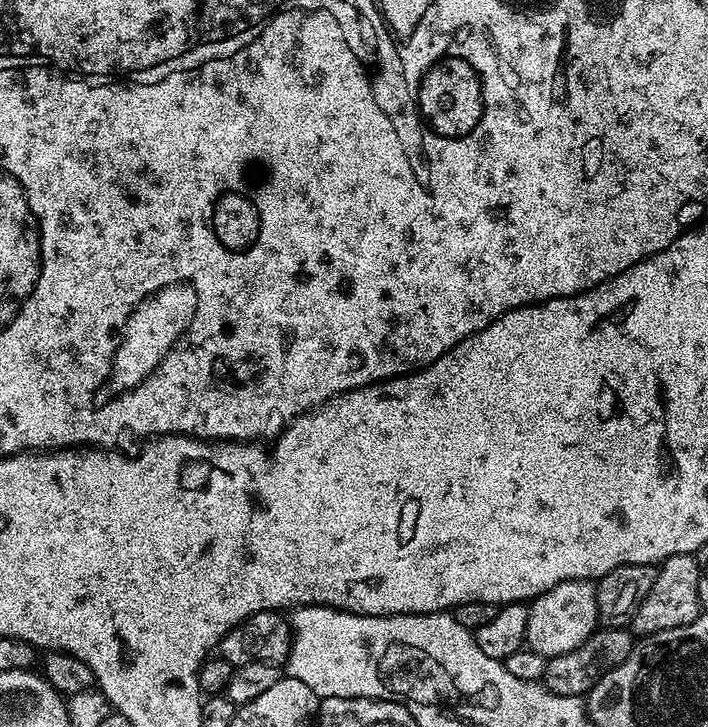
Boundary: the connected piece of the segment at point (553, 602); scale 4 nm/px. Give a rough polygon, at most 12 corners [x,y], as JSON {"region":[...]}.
{"region":[[593,581],[562,582],[528,604],[524,643],[570,654],[597,631]]}

